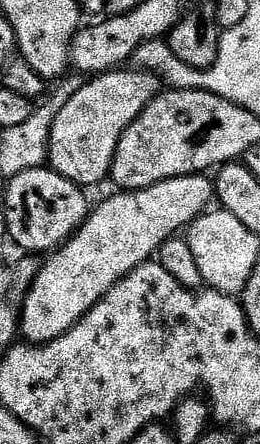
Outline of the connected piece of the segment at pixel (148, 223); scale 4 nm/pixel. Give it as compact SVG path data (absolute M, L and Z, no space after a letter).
M194 175L116 195L107 198L98 209L96 206L73 236L48 258L50 261L42 267L41 274L38 277L36 274L19 322L20 336L26 342L50 343L64 336L122 278L146 264L172 233L181 228L182 232L206 212L209 200L214 200L215 185L208 176Z

